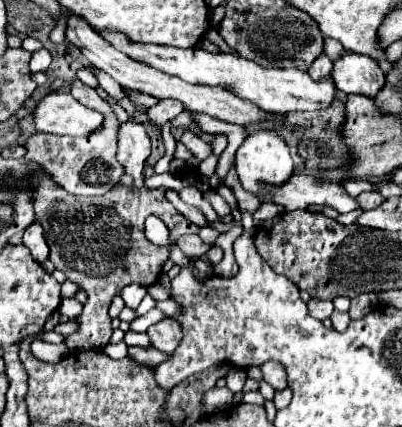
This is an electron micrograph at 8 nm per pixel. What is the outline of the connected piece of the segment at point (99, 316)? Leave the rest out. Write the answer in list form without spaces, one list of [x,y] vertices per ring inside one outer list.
[[[41,173],[41,179],[43,181],[37,187],[35,215],[49,245],[49,261],[89,295],[83,313],[77,317],[79,331],[69,335],[65,345],[71,351],[103,349],[113,335],[111,317],[107,315],[111,299],[129,283],[141,283],[143,287],[157,283],[163,263],[169,259],[169,247],[159,247],[147,241],[143,221],[149,215],[159,217],[169,227],[171,245],[175,245],[185,233],[199,233],[199,227],[165,199],[167,187],[149,191],[115,185],[101,197],[75,197],[61,191],[61,187],[57,187],[47,175]]]

